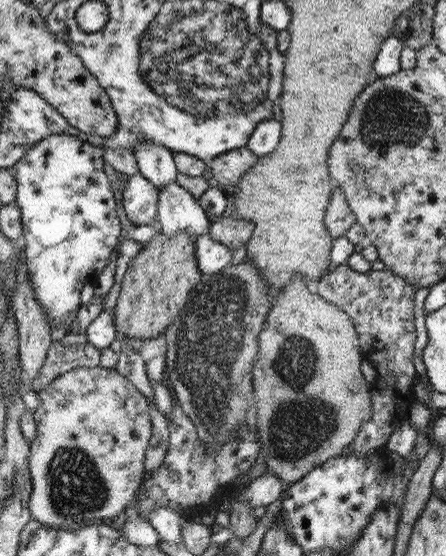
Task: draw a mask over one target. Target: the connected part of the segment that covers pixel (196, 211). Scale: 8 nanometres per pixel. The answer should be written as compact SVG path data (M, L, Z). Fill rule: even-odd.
M173 182L160 188L159 226L167 235L186 231L193 241L208 233L211 223L198 199L183 186Z

